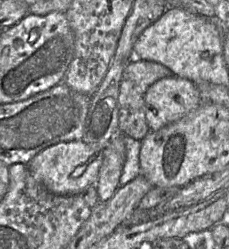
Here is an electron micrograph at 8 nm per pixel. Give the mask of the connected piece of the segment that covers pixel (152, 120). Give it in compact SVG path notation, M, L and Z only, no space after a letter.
M175 75L153 83L144 95L146 121L150 131L179 120L201 103L196 85Z

